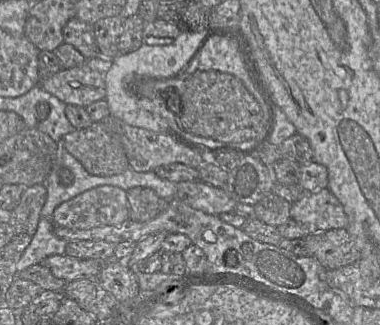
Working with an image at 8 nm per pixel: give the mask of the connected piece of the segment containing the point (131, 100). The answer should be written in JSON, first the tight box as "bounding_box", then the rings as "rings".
{"bounding_box":[105,31,206,133],"rings":[[[181,31],[168,45],[149,45],[146,42],[136,51],[119,53],[112,59],[112,66],[105,77],[106,96],[110,115],[125,123],[164,133],[169,127],[165,119],[157,113],[151,113],[141,105],[141,97],[136,87],[145,79],[168,79],[172,74],[180,71],[192,58],[200,46],[206,31]]]}

